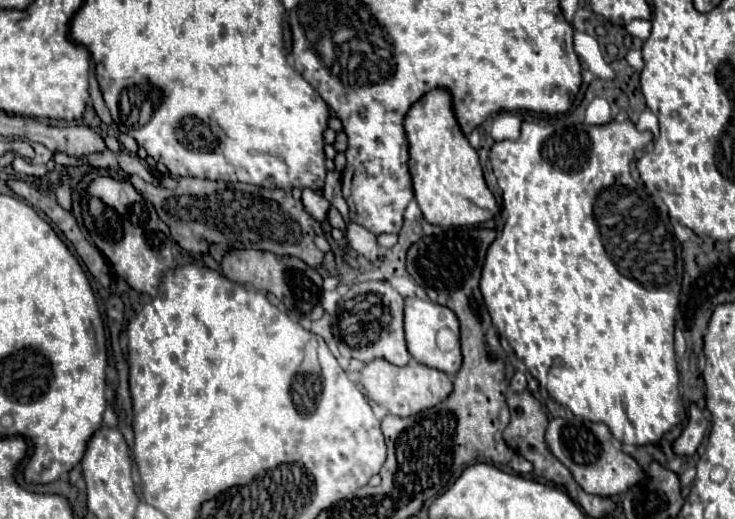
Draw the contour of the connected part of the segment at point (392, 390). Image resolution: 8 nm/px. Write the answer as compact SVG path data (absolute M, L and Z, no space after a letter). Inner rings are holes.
M373 359L361 369L361 383L375 403L385 405L389 413L399 417L411 417L423 409L431 409L453 391L453 383L443 371L421 365L415 359L403 367L397 367L385 359Z

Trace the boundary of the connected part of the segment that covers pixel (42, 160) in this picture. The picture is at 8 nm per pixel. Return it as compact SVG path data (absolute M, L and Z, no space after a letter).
M31 143L31 147L35 149L35 157L31 159L31 163L33 165L45 165L51 157L53 157L53 153L49 151L49 149L45 149L45 145L37 145L37 143Z

